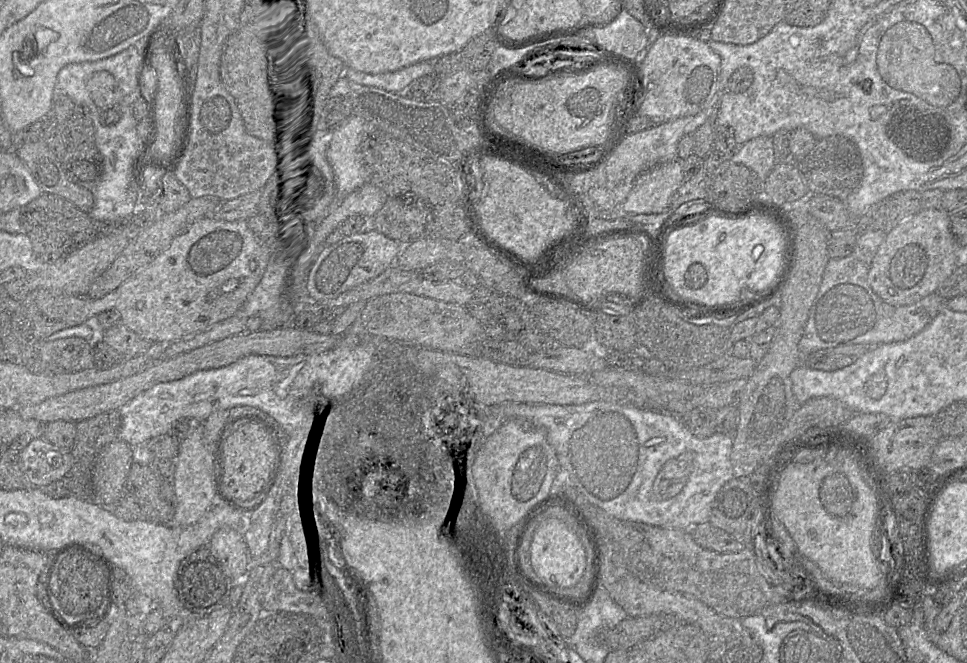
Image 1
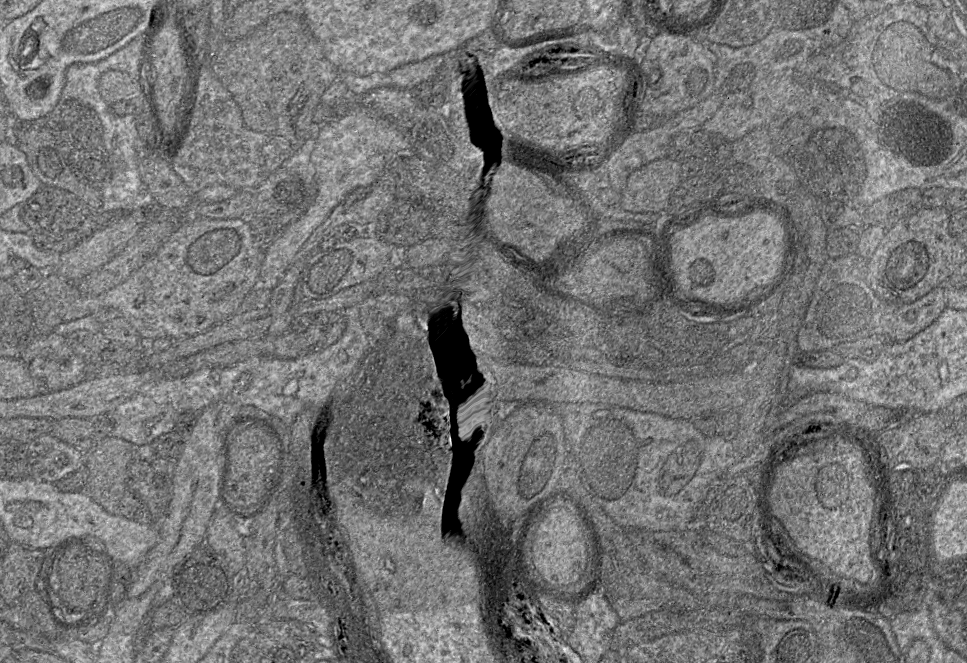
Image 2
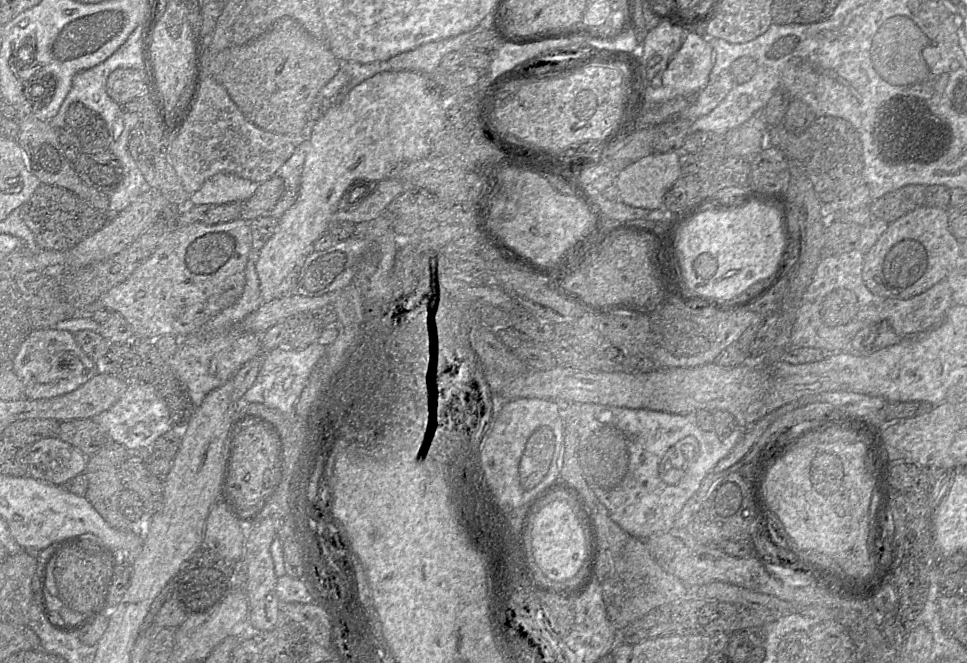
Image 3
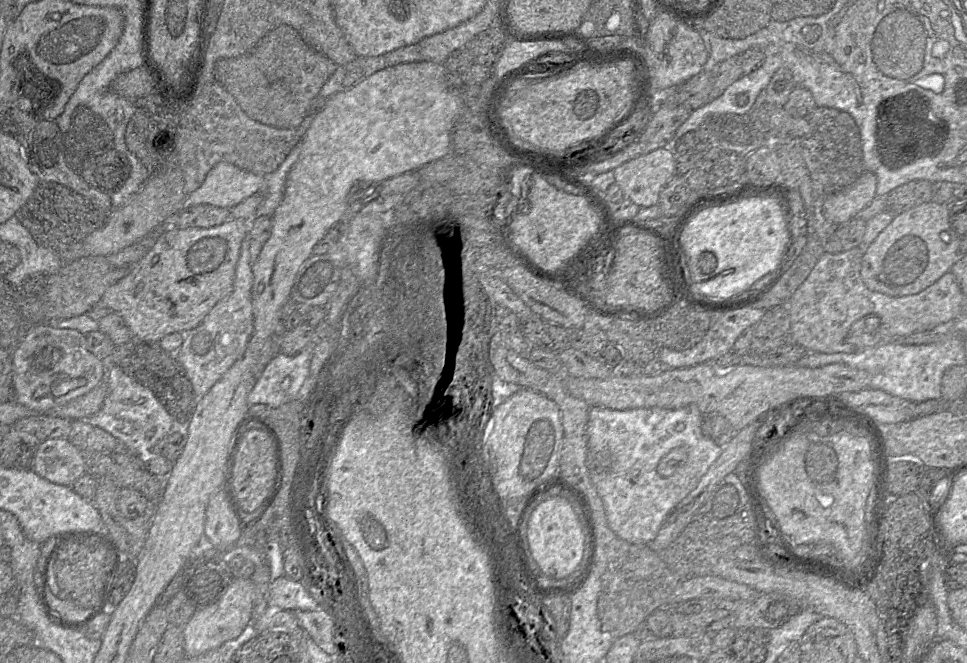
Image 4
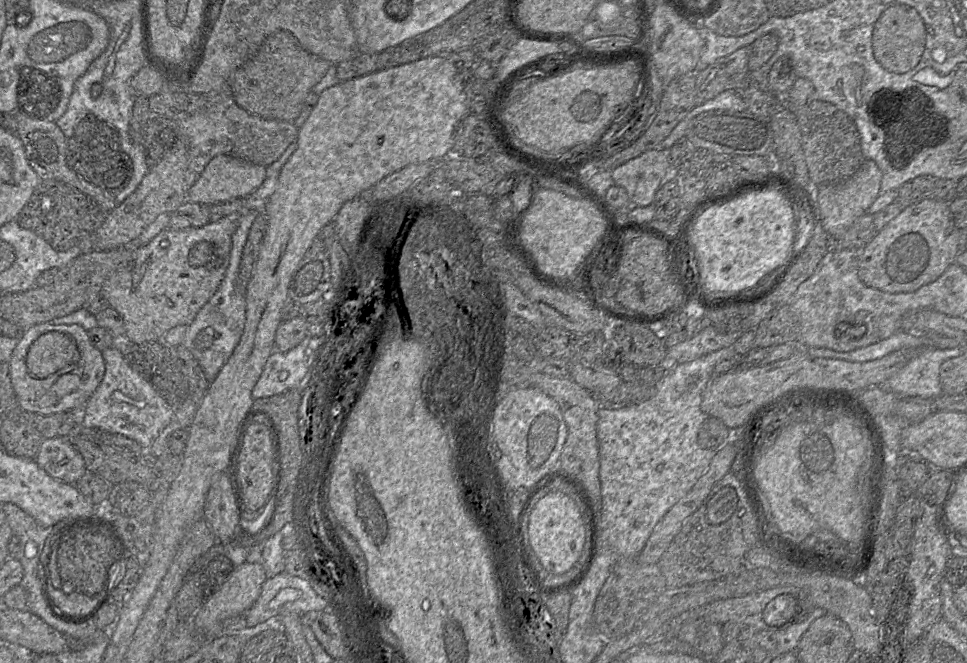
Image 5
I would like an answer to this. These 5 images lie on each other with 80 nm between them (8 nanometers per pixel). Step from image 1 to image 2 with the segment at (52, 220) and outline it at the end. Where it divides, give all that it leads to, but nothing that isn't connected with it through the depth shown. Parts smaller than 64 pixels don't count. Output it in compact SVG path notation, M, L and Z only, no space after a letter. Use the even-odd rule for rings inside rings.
M42 185L23 203L23 219L30 227L30 235L41 250L60 254L76 247L94 232L117 222L127 212L108 212L95 209L66 190Z

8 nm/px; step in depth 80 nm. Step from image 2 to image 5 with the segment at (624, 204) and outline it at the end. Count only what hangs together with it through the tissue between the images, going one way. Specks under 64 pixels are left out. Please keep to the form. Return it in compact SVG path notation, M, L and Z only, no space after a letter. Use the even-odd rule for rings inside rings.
M648 150L612 170L615 185L623 187L634 205L645 207L654 202L661 185L671 175L668 150Z

